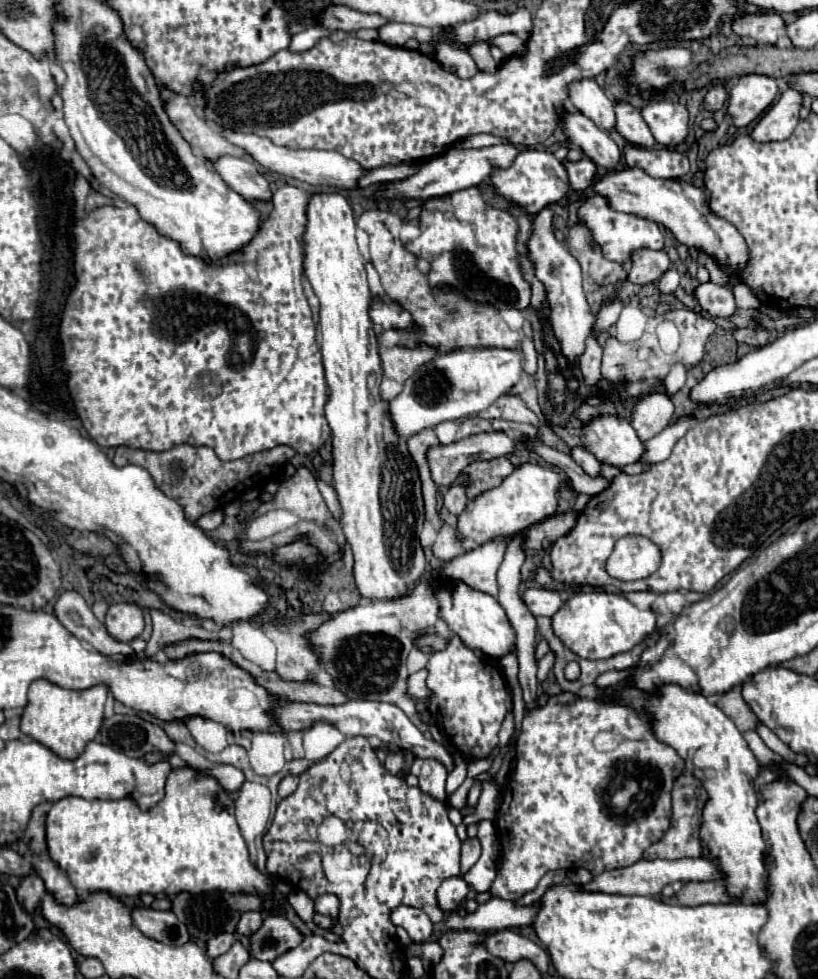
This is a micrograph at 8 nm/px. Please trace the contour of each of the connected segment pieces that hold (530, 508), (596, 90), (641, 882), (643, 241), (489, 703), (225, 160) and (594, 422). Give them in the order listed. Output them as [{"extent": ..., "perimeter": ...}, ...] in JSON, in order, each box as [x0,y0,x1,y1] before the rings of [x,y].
[{"extent":[458,462,572,544],"perimeter":[[[534,462],[522,464],[510,476],[506,476],[500,486],[490,488],[488,492],[482,492],[480,496],[468,502],[464,512],[458,516],[458,534],[462,538],[472,538],[478,544],[498,540],[500,536],[512,538],[530,528],[532,524],[556,514],[558,504],[556,488],[562,486],[568,486],[572,490],[570,478],[564,472],[556,472]]]},{"extent":[568,78,616,132],"perimeter":[[[592,78],[574,80],[572,84],[568,84],[568,98],[600,130],[604,130],[604,132],[614,130],[614,126],[616,126],[616,114],[614,114],[616,102],[604,94],[604,90],[596,84],[596,80],[592,80]]]},{"extent":[582,858,722,896],"perimeter":[[[680,858],[680,860],[638,860],[632,866],[616,868],[610,872],[602,872],[594,876],[588,884],[582,884],[588,892],[608,892],[608,894],[624,894],[624,896],[660,896],[660,890],[666,884],[672,884],[674,880],[680,882],[704,882],[704,880],[720,880],[722,872],[720,868],[710,862],[708,858]]]},{"extent":[578,196,664,264],"perimeter":[[[592,196],[588,198],[580,210],[578,210],[578,218],[590,228],[596,244],[600,244],[602,254],[608,260],[616,260],[620,264],[630,260],[630,252],[636,248],[652,248],[652,250],[662,250],[664,246],[664,234],[660,230],[660,226],[652,220],[634,216],[634,214],[624,214],[624,212],[614,212],[608,208],[608,202],[602,196]]]},{"extent":[428,636,512,758],"perimeter":[[[452,636],[450,644],[446,650],[434,652],[428,656],[428,688],[434,692],[432,694],[432,704],[430,704],[430,712],[432,718],[436,722],[436,726],[452,740],[452,744],[468,758],[486,758],[490,756],[490,752],[498,746],[498,730],[500,724],[504,720],[504,716],[512,710],[512,696],[506,684],[506,678],[502,674],[502,670],[482,658],[478,658],[470,648],[464,646],[464,642],[458,636]]]},{"extent":[210,156,272,204],"perimeter":[[[222,156],[216,162],[210,162],[210,166],[234,192],[244,196],[244,200],[248,200],[250,204],[268,202],[272,198],[268,180],[258,172],[258,168],[252,162],[244,158]]]},{"extent":[582,416,644,468],"perimeter":[[[594,416],[582,426],[582,444],[602,462],[624,468],[640,460],[644,444],[632,430],[630,422],[618,416]]]}]

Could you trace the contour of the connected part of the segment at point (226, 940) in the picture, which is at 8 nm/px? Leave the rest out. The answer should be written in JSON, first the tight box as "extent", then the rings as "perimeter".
{"extent":[206,932,234,958],"perimeter":[[[222,932],[222,934],[218,934],[218,936],[214,936],[212,940],[206,942],[206,952],[208,952],[210,958],[216,958],[216,956],[228,952],[228,948],[230,948],[232,944],[234,944],[234,936]]]}

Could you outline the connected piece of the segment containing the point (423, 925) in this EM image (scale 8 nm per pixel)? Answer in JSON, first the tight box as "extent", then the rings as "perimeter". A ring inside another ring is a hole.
{"extent":[390,906,432,942],"perimeter":[[[398,906],[390,912],[390,920],[394,926],[402,926],[414,942],[426,942],[432,934],[430,918],[412,906]]]}

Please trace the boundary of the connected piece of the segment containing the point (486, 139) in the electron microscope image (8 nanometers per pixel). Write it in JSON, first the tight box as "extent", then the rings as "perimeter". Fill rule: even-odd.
{"extent":[458,134,508,148],"perimeter":[[[476,134],[466,140],[462,140],[458,146],[460,148],[484,148],[484,146],[494,146],[494,144],[506,144],[508,140],[500,140],[498,136],[488,136],[488,134]]]}

